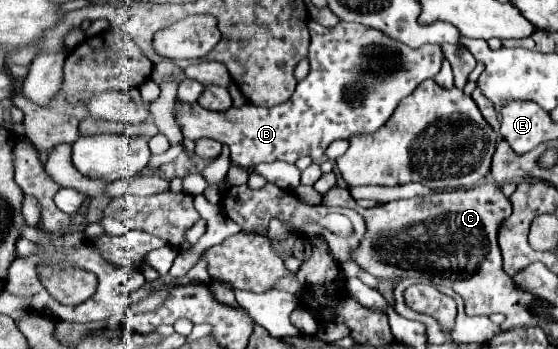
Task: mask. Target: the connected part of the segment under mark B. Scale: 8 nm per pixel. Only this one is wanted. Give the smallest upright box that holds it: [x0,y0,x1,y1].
[175,21,445,169]

